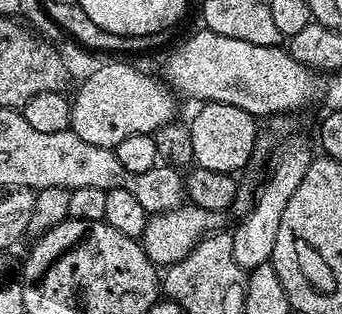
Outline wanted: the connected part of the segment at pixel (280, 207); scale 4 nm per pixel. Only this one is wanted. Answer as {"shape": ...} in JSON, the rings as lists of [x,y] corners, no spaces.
{"shape":[[[293,139],[289,143],[283,143],[275,151],[271,159],[271,172],[268,173],[268,183],[260,189],[259,195],[254,196],[250,204],[247,216],[243,224],[236,231],[230,232],[233,241],[233,255],[237,257],[237,263],[246,272],[251,272],[257,265],[265,265],[271,262],[273,244],[277,241],[277,228],[281,225],[281,213],[285,213],[285,205],[289,205],[289,197],[293,197],[293,189],[301,185],[301,177],[305,177],[305,171],[309,169],[313,158],[313,152],[299,139]]]}

